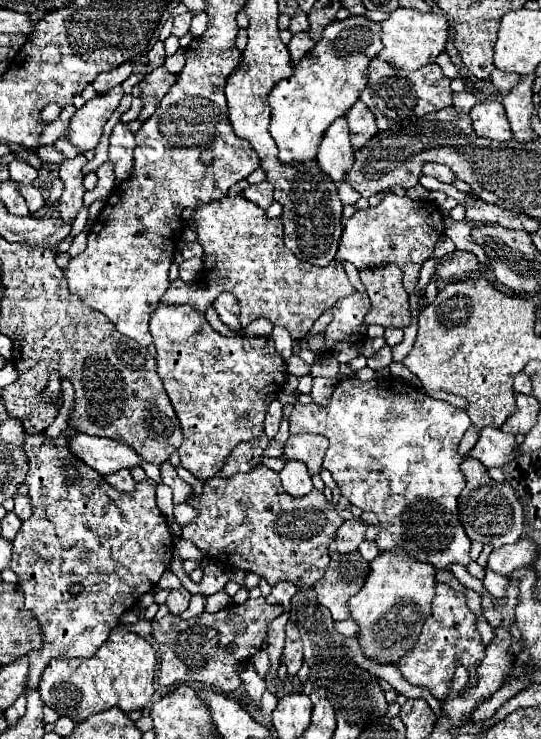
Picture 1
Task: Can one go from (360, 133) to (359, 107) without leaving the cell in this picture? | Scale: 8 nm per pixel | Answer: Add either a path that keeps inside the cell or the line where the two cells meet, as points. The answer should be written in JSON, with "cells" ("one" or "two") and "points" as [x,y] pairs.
{"cells":"one","points":[[358,126]]}

